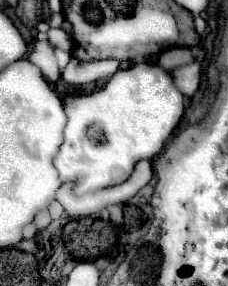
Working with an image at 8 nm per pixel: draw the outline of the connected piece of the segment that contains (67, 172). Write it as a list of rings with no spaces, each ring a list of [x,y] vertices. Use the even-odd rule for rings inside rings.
[[[137,63],[125,71],[119,71],[113,81],[109,81],[103,89],[93,95],[77,95],[65,99],[65,141],[59,153],[53,159],[53,165],[59,171],[61,181],[73,181],[73,177],[81,177],[81,193],[91,193],[93,189],[101,189],[105,185],[117,185],[129,177],[133,165],[141,159],[153,159],[165,145],[167,137],[173,133],[177,123],[181,121],[185,111],[185,97],[173,85],[171,73],[159,65]]]

